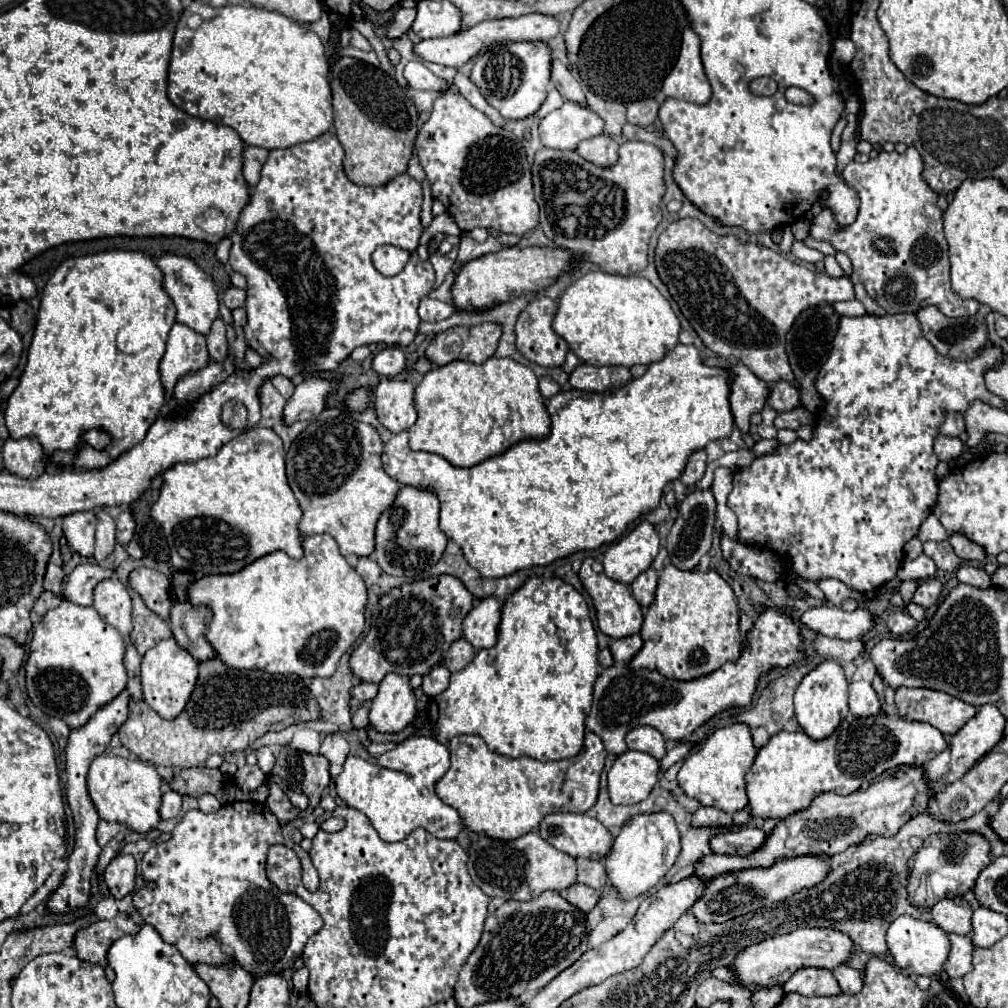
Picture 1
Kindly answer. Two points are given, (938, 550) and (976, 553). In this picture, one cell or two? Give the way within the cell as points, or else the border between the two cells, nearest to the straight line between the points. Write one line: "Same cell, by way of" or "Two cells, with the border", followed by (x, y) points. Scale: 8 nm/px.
Two cells, with the border (948, 540), (950, 542), (950, 545), (952, 545), (952, 547), (954, 548), (954, 551), (960, 557), (962, 557), (962, 559), (965, 559), (968, 563)

